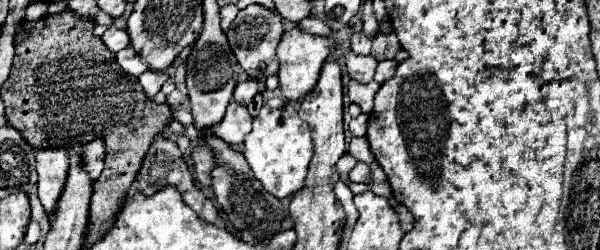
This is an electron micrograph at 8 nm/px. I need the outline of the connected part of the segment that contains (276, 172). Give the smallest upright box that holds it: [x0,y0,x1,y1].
[244,97,312,197]

